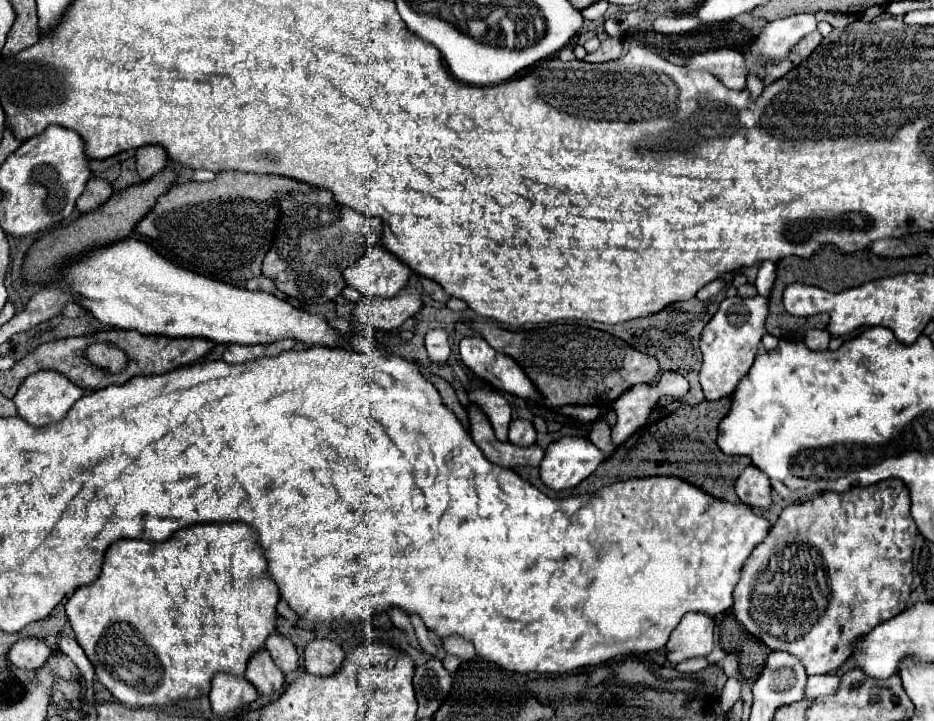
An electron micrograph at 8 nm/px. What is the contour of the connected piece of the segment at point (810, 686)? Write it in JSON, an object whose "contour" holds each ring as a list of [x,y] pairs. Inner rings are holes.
{"contour":[[[824,674],[824,676],[810,676],[808,682],[806,682],[806,694],[808,698],[818,698],[818,696],[826,696],[826,694],[832,694],[836,688],[838,688],[838,676],[830,676],[830,674]]]}

